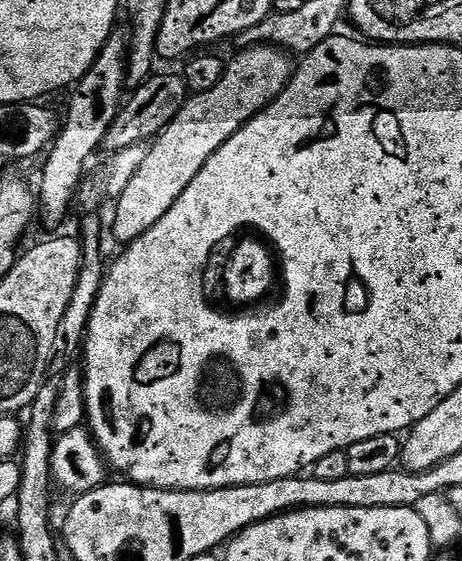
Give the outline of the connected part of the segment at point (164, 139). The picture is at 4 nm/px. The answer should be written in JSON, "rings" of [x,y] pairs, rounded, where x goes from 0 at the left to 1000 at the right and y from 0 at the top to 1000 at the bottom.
{"rings":[[[556,80],[522,89],[517,94],[522,98],[504,112],[496,111],[487,118],[481,144],[472,144],[472,152],[463,152],[463,159],[455,159],[455,166],[416,169],[405,176],[398,193],[385,201],[385,209],[377,209],[377,216],[368,216],[361,230],[348,234],[323,260],[316,287],[307,287],[307,301],[299,301],[299,308],[290,308],[281,330],[273,330],[260,353],[249,357],[251,385],[242,390],[242,419],[260,431],[260,437],[290,431],[299,422],[307,422],[307,415],[316,415],[327,405],[342,401],[342,394],[351,394],[351,387],[359,387],[359,380],[377,365],[377,358],[385,358],[385,351],[394,351],[394,344],[403,344],[403,330],[411,330],[411,323],[420,323],[420,316],[429,316],[429,308],[437,308],[437,294],[446,294],[446,287],[455,287],[455,280],[463,280],[463,273],[472,273],[472,266],[481,266],[481,258],[489,251],[498,251],[498,244],[506,244],[506,237],[515,237],[515,230],[532,225],[563,198],[574,198],[632,146],[636,112],[630,109],[634,111],[634,107],[606,86],[587,80]]]}

